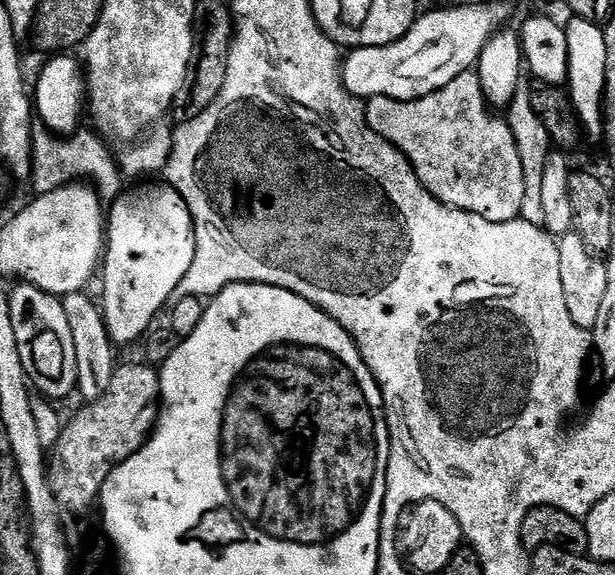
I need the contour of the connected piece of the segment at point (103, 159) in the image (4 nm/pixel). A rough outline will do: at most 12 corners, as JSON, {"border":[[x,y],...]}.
{"border":[[97,131],[35,135],[32,185],[81,180],[106,198],[124,177]]}

